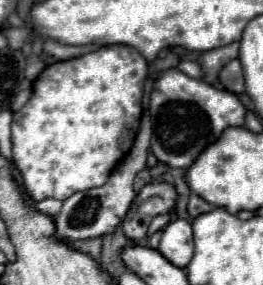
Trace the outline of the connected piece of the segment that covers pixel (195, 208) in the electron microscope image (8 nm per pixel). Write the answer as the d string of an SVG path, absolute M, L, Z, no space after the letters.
M191 193L191 197L189 197L189 205L187 205L187 211L189 211L191 217L199 217L201 213L207 213L207 211L211 211L211 209L213 209L211 203L207 203L207 201L201 199L199 195Z

